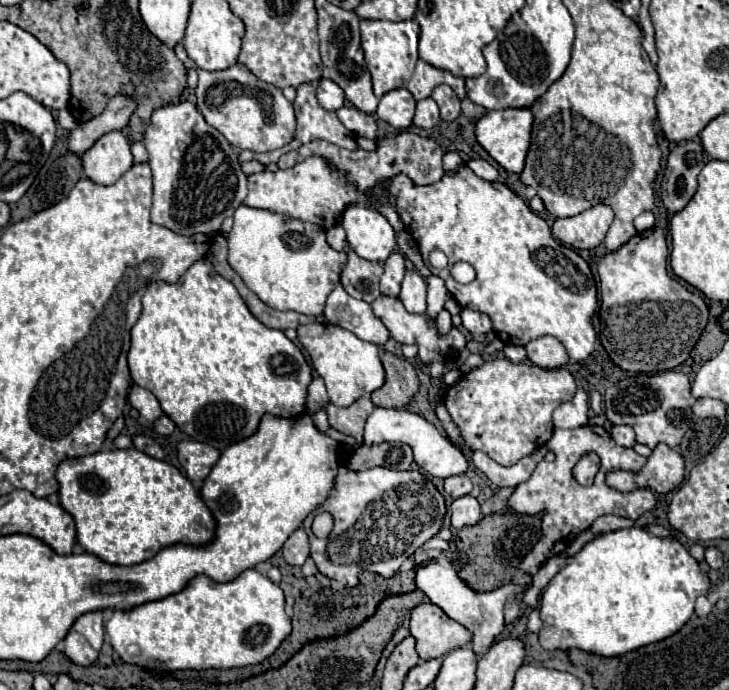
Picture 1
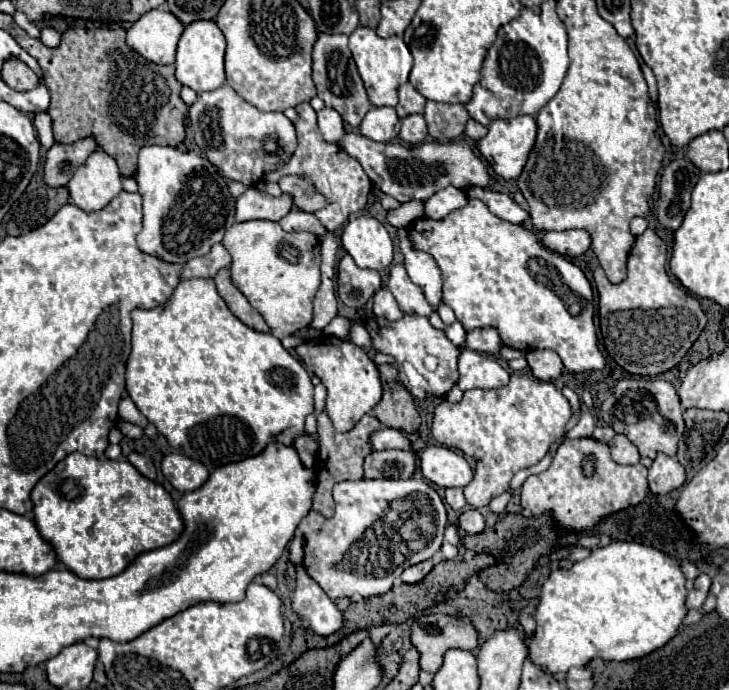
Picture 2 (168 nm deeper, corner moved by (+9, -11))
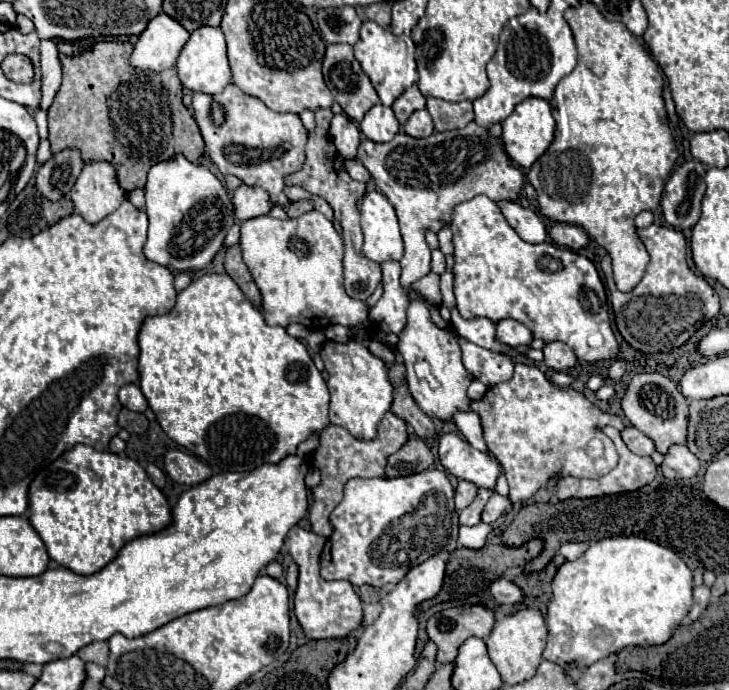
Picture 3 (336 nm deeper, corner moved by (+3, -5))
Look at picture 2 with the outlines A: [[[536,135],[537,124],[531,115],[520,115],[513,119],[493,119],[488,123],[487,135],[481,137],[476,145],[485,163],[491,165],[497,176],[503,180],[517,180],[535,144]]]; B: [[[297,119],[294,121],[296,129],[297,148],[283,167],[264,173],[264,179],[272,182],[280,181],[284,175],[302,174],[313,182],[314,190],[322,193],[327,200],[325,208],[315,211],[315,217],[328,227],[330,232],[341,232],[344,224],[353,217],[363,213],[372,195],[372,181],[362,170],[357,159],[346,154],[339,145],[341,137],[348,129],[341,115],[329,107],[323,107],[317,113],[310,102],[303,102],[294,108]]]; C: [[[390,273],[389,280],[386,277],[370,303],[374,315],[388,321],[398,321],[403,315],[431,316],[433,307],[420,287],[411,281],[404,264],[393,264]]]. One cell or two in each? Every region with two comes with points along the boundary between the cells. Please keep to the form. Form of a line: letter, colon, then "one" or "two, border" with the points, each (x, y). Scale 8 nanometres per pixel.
A: one
B: two, border (317, 113), (316, 121), (321, 136), (326, 141), (338, 144)
C: two, border (384, 281), (394, 298), (403, 314)

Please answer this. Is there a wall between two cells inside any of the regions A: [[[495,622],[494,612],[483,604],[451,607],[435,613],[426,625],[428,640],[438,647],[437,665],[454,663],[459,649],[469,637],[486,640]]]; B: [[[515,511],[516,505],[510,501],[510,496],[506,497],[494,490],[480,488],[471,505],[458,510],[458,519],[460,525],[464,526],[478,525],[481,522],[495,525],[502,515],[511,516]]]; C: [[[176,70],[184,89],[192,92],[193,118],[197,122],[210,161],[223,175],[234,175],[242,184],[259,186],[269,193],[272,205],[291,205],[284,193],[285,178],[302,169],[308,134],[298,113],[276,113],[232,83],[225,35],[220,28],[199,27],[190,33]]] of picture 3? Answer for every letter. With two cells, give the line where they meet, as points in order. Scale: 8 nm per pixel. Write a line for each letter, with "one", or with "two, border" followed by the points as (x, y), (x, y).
A: one
B: two, border (493, 491), (481, 511), (482, 521)
C: two, border (231, 82), (222, 90), (213, 94), (206, 92), (192, 93)

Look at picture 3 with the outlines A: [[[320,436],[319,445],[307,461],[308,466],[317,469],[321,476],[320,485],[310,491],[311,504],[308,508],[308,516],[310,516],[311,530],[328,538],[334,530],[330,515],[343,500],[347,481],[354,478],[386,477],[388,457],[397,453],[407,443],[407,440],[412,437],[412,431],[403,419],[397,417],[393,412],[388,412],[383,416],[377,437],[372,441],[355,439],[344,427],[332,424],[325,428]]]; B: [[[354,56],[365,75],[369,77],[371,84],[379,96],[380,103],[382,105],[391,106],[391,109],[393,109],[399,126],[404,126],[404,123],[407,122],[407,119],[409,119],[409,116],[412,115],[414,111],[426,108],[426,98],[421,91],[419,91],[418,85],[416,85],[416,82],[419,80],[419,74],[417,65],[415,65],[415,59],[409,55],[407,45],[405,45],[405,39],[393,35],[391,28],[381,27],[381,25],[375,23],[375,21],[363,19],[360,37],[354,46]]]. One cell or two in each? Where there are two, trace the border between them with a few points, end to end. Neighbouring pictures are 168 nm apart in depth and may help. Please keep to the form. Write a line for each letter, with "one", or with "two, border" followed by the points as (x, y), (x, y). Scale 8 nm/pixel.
A: one
B: two, border (415, 84), (413, 83), (408, 86), (389, 105)

